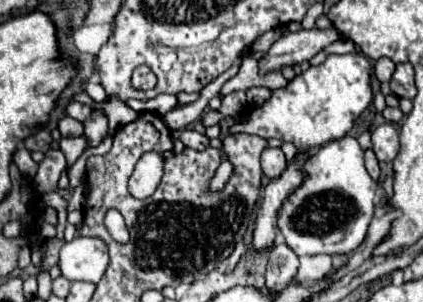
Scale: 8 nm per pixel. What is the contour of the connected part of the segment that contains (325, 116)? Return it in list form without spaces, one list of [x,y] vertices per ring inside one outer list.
[[[363,53],[355,55],[329,55],[321,65],[309,67],[297,75],[287,87],[273,91],[271,99],[261,107],[249,109],[245,123],[231,125],[231,133],[249,133],[263,139],[277,137],[291,141],[299,151],[321,147],[327,141],[341,139],[349,133],[355,119],[373,101],[371,91],[371,65]]]

